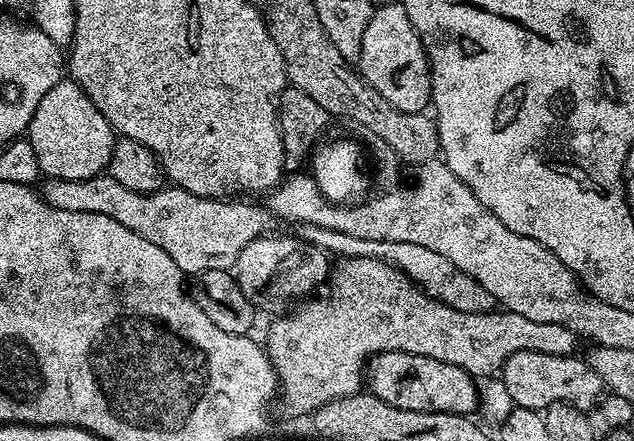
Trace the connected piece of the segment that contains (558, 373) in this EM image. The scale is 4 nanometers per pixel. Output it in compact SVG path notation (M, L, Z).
M522 350L505 361L500 370L500 378L506 385L513 406L535 411L545 410L556 402L566 402L580 410L588 411L591 410L590 407L595 408L599 404L604 393L601 378L590 369L587 360L576 355L555 357L550 353Z

